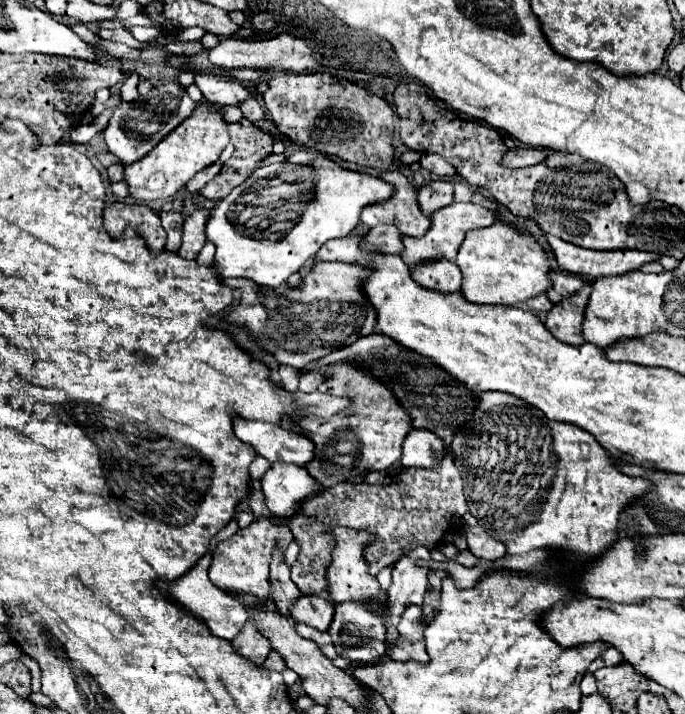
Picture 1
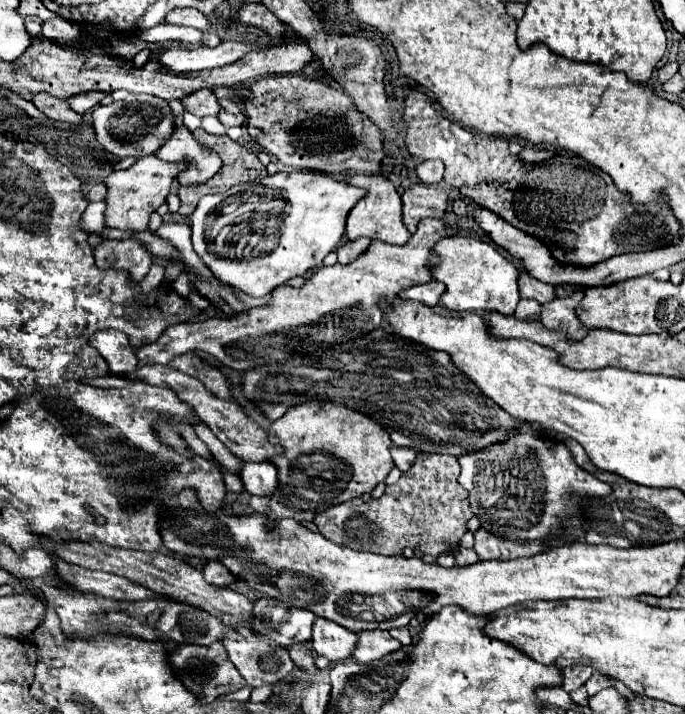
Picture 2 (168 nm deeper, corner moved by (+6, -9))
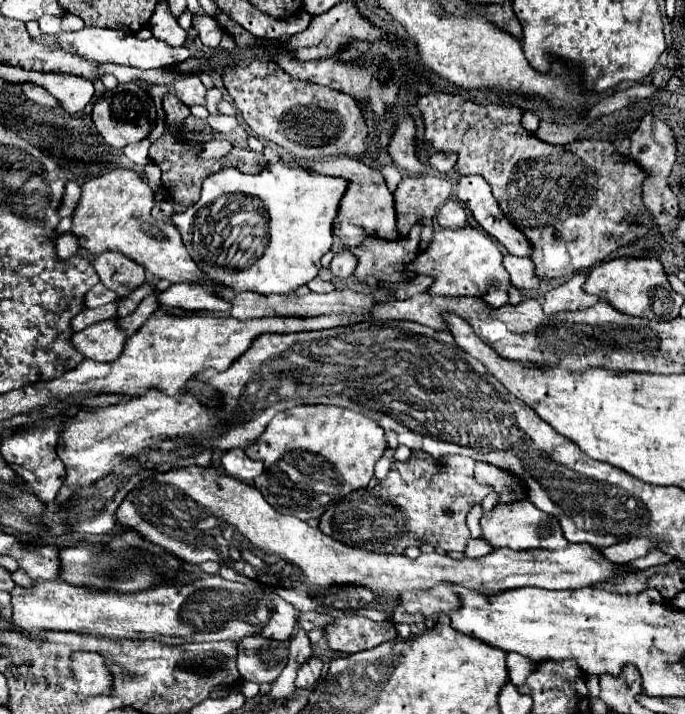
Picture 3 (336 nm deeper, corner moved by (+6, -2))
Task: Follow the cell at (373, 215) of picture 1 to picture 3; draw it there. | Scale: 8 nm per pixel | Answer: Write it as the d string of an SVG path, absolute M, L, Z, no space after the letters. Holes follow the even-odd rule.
M341 156L341 158L329 158L323 162L307 162L305 168L323 174L323 176L341 176L345 180L349 180L347 192L341 198L339 204L339 212L335 216L335 234L343 240L343 244L347 248L351 246L359 246L365 238L369 236L379 236L379 238L387 238L387 240L397 240L397 212L395 212L395 202L393 202L393 194L389 192L381 172L377 168L371 168L359 160Z

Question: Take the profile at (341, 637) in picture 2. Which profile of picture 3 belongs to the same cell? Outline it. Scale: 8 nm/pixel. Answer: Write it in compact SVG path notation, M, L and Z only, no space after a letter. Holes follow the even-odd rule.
M301 612L301 618L299 618L299 624L307 632L311 630L325 632L325 626L329 626L329 622L333 622L333 618L325 618L325 614L317 614L317 612Z

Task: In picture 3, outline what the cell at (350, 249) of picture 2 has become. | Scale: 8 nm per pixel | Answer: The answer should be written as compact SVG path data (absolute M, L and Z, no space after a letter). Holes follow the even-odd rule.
M343 248L343 250L339 250L339 252L333 256L329 268L331 268L331 272L335 274L335 278L347 280L347 278L351 278L355 266L357 266L357 256L355 256L349 248Z

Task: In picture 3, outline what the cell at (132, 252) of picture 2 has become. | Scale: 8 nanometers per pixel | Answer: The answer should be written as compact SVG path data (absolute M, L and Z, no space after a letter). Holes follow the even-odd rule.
M117 252L99 254L95 256L93 266L101 282L119 296L127 296L131 290L145 282L145 268L137 266L131 258L125 258L125 254Z

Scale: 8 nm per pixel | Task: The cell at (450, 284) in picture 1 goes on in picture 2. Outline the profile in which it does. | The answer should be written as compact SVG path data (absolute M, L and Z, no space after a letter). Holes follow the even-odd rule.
M429 281L425 285L415 285L413 289L405 289L401 293L401 299L405 301L419 301L423 305L439 305L439 297L445 291L445 285L441 285L439 281Z

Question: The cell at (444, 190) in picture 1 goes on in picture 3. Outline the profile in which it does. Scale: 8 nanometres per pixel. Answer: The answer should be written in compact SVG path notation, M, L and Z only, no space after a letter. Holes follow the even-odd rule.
M407 176L407 178L403 178L399 182L399 186L397 186L397 190L393 192L395 208L397 208L397 230L399 230L399 236L407 236L411 226L415 222L421 222L423 224L423 248L419 248L419 250L425 250L425 246L429 242L429 232L433 228L433 216L447 202L451 192L453 192L451 180L441 178L441 176Z

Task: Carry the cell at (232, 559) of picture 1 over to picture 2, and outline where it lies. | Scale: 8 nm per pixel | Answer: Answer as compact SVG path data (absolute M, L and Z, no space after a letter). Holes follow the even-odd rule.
M209 561L205 565L203 577L205 577L207 583L213 583L217 587L227 587L227 585L231 585L235 581L235 577L225 567L221 567L221 563L217 563L217 561Z

